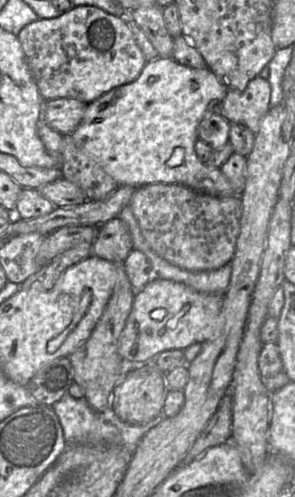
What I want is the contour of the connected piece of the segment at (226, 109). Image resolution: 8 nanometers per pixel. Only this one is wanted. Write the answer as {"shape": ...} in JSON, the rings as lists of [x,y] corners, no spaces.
{"shape":[[[259,74],[242,91],[228,89],[219,113],[230,123],[245,125],[257,134],[261,119],[271,108],[270,96],[269,80]]]}

